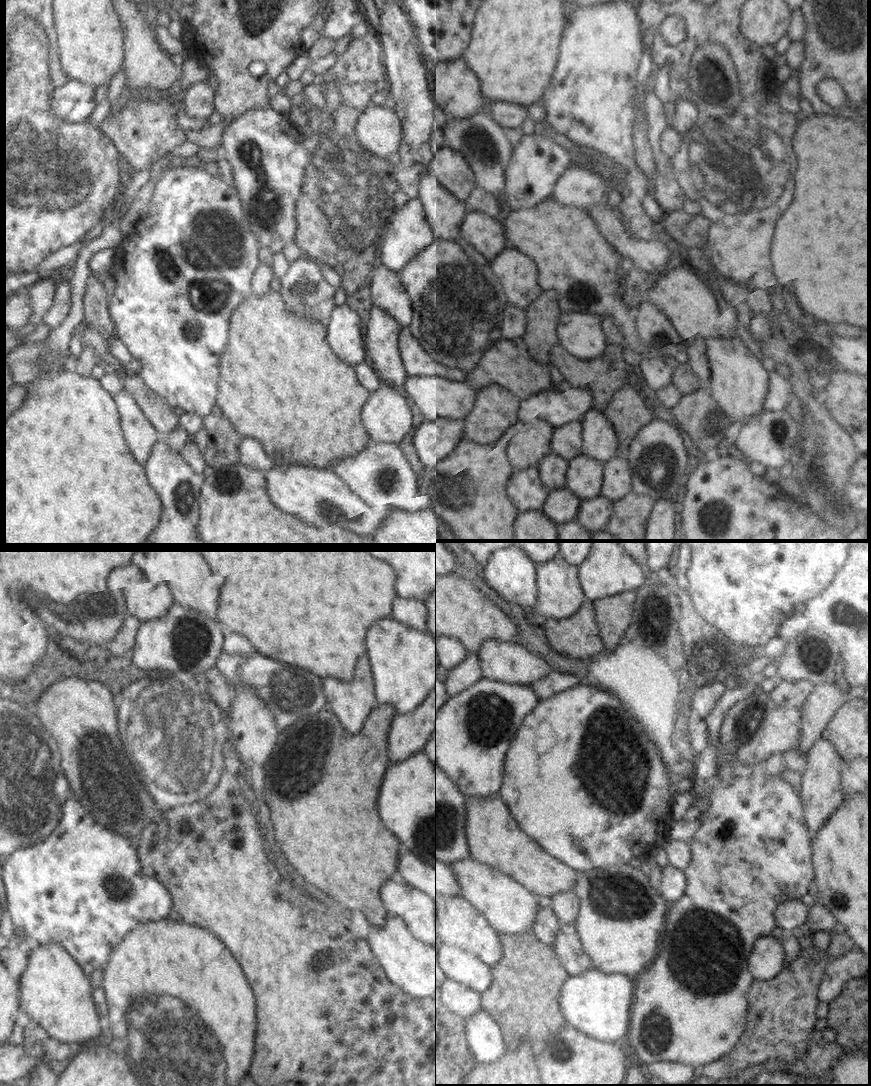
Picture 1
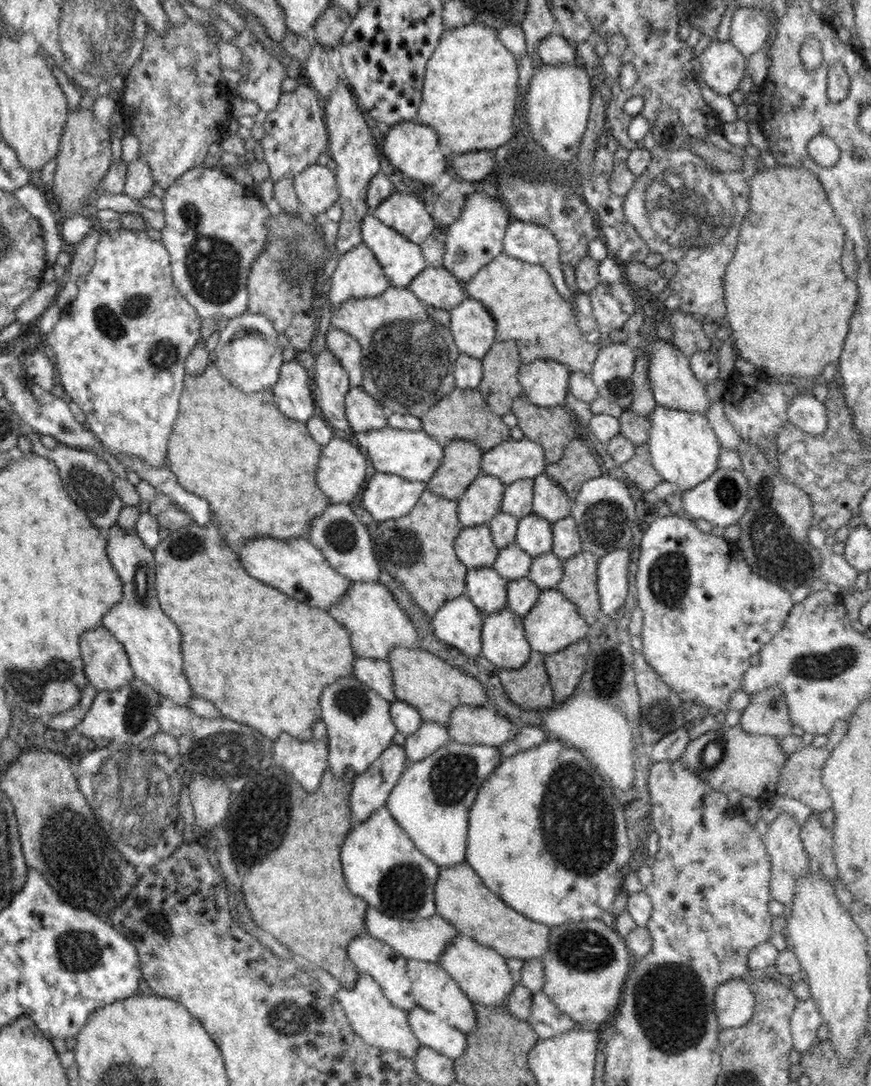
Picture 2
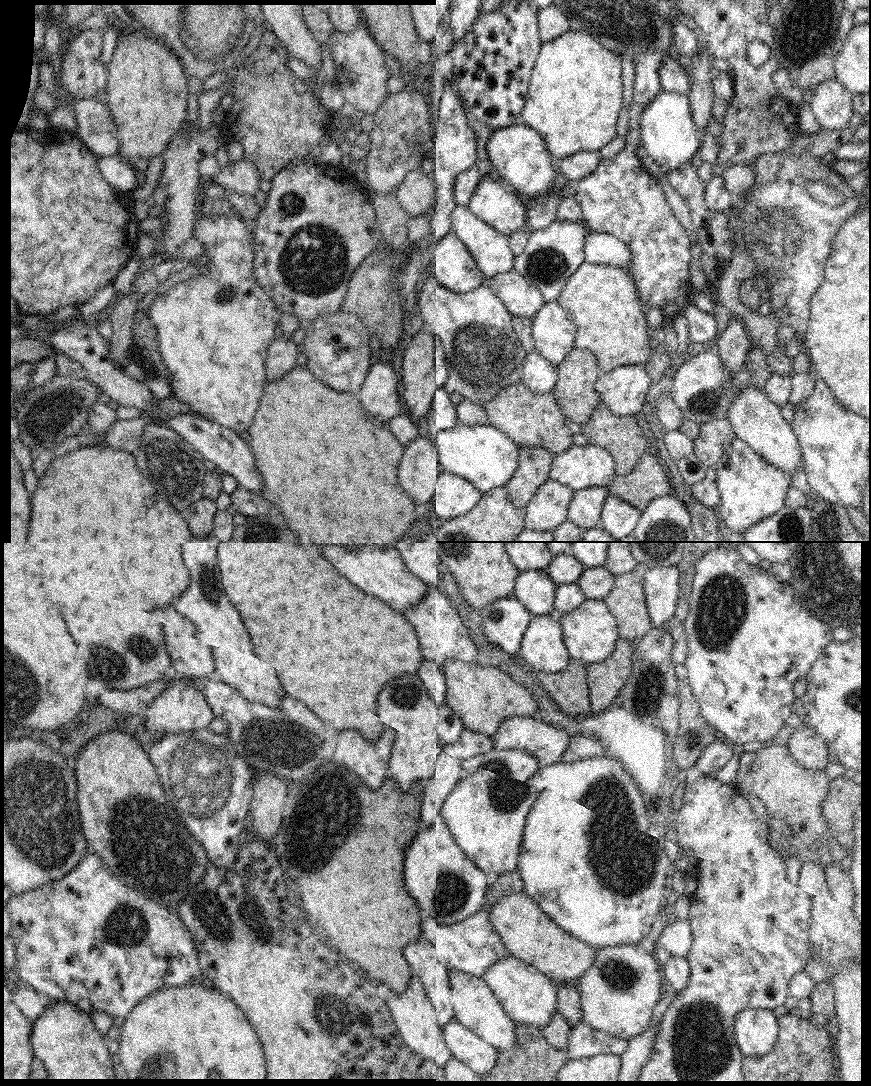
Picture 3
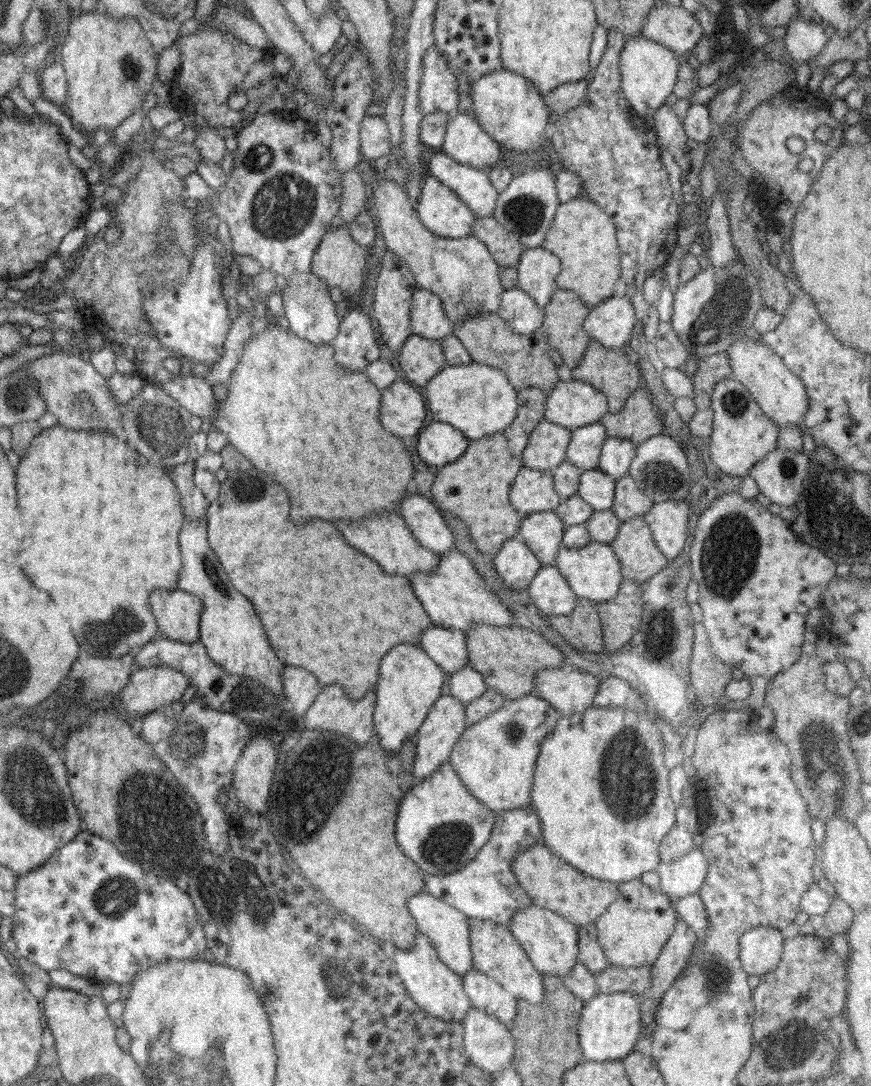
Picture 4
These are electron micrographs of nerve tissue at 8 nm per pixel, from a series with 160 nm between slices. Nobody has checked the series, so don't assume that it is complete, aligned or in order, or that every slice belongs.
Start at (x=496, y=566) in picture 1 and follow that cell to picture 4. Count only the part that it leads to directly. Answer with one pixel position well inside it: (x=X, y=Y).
(x=515, y=564)

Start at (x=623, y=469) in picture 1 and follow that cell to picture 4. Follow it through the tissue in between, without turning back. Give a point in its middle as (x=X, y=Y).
(x=629, y=502)

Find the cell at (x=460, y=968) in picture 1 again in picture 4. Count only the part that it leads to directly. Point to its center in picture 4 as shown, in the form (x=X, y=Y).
(x=486, y=995)

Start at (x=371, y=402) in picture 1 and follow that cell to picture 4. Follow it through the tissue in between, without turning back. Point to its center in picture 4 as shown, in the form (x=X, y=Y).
(x=402, y=412)

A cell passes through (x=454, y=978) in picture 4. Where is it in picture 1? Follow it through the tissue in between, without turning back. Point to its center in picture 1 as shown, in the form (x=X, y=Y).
(x=415, y=966)

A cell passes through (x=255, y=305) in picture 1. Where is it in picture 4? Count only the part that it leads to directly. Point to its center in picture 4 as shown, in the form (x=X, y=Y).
(x=297, y=415)

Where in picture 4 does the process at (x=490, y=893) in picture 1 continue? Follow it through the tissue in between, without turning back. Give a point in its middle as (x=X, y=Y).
(x=551, y=942)

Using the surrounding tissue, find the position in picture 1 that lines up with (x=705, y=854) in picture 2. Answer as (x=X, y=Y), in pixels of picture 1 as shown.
(x=749, y=805)

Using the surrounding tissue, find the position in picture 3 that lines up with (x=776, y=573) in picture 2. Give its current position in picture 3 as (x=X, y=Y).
(x=821, y=604)

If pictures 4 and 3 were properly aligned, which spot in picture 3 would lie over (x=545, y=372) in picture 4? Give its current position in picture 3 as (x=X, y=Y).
(x=558, y=431)

